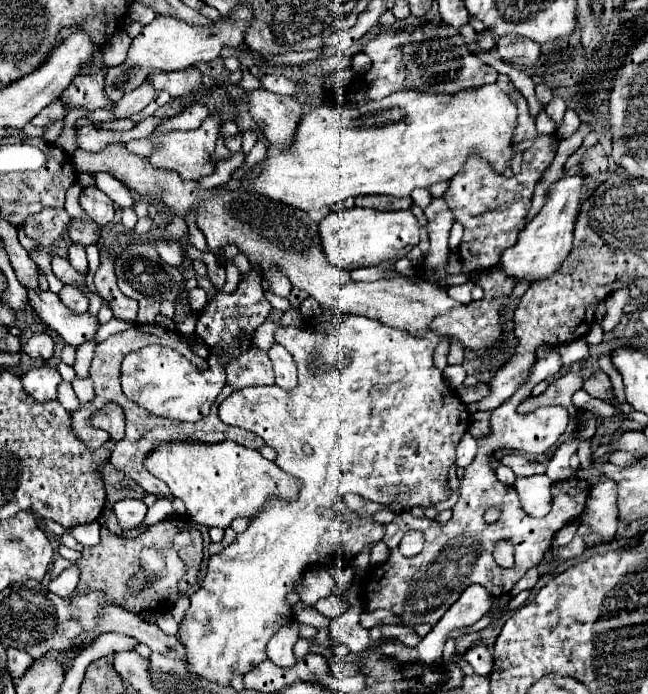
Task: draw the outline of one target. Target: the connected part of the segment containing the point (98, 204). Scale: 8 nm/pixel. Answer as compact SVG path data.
M92 186L84 188L80 196L80 206L94 222L98 222L98 226L104 226L114 220L114 202L102 190L96 190Z

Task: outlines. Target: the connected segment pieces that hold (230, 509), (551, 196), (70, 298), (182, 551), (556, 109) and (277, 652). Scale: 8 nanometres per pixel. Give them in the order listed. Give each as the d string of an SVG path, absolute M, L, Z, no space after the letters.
M230 440L218 444L164 442L146 456L146 470L168 484L170 494L186 504L186 514L196 524L208 528L226 528L236 516L256 516L270 496L294 498L300 484L258 450L238 446L238 442Z
M574 166L572 170L564 170L562 178L550 184L546 204L536 214L532 222L528 222L518 236L516 246L506 250L500 258L504 272L508 276L514 276L518 280L530 280L536 282L540 278L550 276L554 270L560 268L564 258L568 256L572 248L572 236L574 236L574 224L580 210L580 190L584 186L584 174L580 174L580 166Z
M64 286L58 296L60 296L62 304L64 304L66 308L74 310L76 314L82 314L82 312L88 310L88 298L86 298L80 290L76 290L76 288L72 288L72 286Z
M184 530L176 534L174 538L174 548L178 550L180 558L186 562L188 572L180 580L178 589L180 592L187 591L195 582L202 563L202 534L198 530Z
M552 96L552 100L550 100L550 104L546 104L544 106L544 110L546 110L546 114L556 122L556 126L560 124L560 120L562 120L562 116L564 116L564 110L566 110L566 102L560 98L560 96Z
M292 620L286 624L286 628L282 626L282 630L278 630L278 634L274 634L274 638L268 642L268 658L278 666L294 666L296 660L292 648L298 638L300 638L300 624Z

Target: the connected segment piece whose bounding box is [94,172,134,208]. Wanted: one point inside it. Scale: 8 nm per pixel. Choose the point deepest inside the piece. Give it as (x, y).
(116, 190)

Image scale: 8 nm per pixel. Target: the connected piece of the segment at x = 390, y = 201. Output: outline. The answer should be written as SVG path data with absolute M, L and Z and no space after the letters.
M358 196L356 206L374 210L410 210L412 198L382 198L382 196Z

